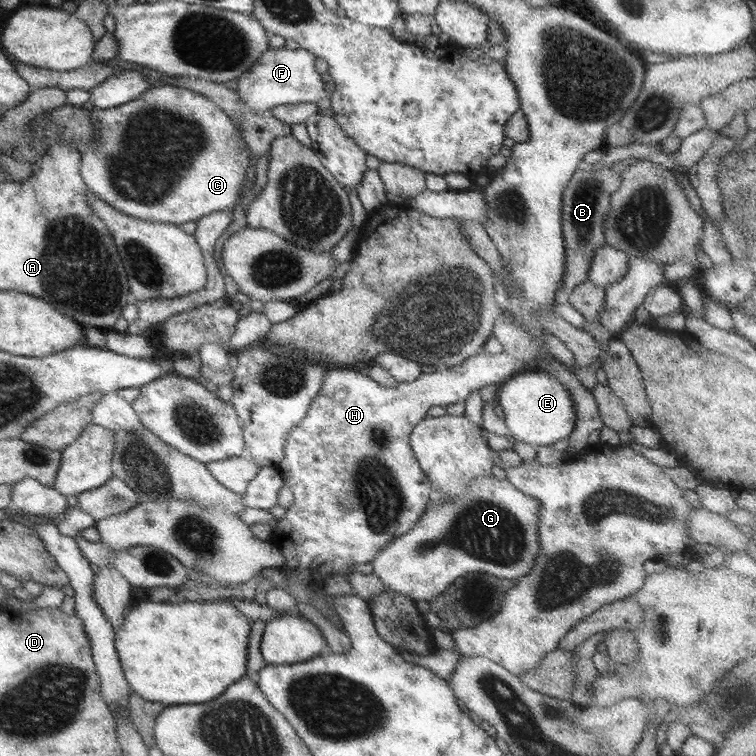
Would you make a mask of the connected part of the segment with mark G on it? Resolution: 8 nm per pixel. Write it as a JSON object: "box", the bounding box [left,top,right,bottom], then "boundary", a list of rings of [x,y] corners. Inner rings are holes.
{"box":[371,475,539,602],"boundary":[[[487,475],[473,478],[469,490],[461,496],[445,500],[433,498],[414,528],[389,542],[389,546],[372,560],[371,572],[393,591],[415,601],[422,599],[431,602],[448,584],[466,572],[488,572],[508,580],[522,578],[532,570],[538,555],[539,502],[512,486],[510,481]]]}

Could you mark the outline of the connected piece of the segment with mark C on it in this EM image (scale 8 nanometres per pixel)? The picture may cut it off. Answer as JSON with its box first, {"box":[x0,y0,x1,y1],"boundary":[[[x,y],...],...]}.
{"box":[80,85,251,225],"boundary":[[[174,85],[151,86],[144,94],[141,94],[140,98],[126,104],[109,109],[93,108],[91,117],[95,120],[95,140],[91,142],[91,146],[83,151],[80,170],[87,188],[106,204],[122,211],[125,215],[128,214],[146,222],[166,222],[174,225],[185,222],[196,223],[200,217],[207,217],[208,214],[234,207],[236,200],[238,200],[240,186],[247,176],[247,170],[250,166],[248,157],[251,152],[245,141],[240,137],[240,131],[236,129],[232,119],[209,98],[195,93],[193,90],[175,87]]]}

